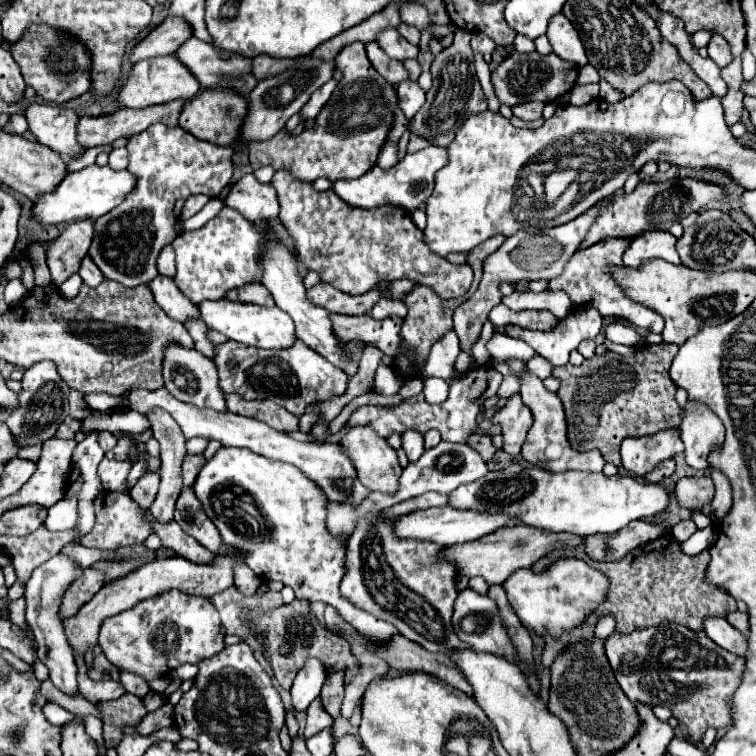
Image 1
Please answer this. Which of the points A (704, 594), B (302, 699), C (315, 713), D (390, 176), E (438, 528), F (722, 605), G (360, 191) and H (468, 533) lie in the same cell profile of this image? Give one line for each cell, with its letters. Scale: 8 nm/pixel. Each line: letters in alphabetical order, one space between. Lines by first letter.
A F
B
C
D G
E H

